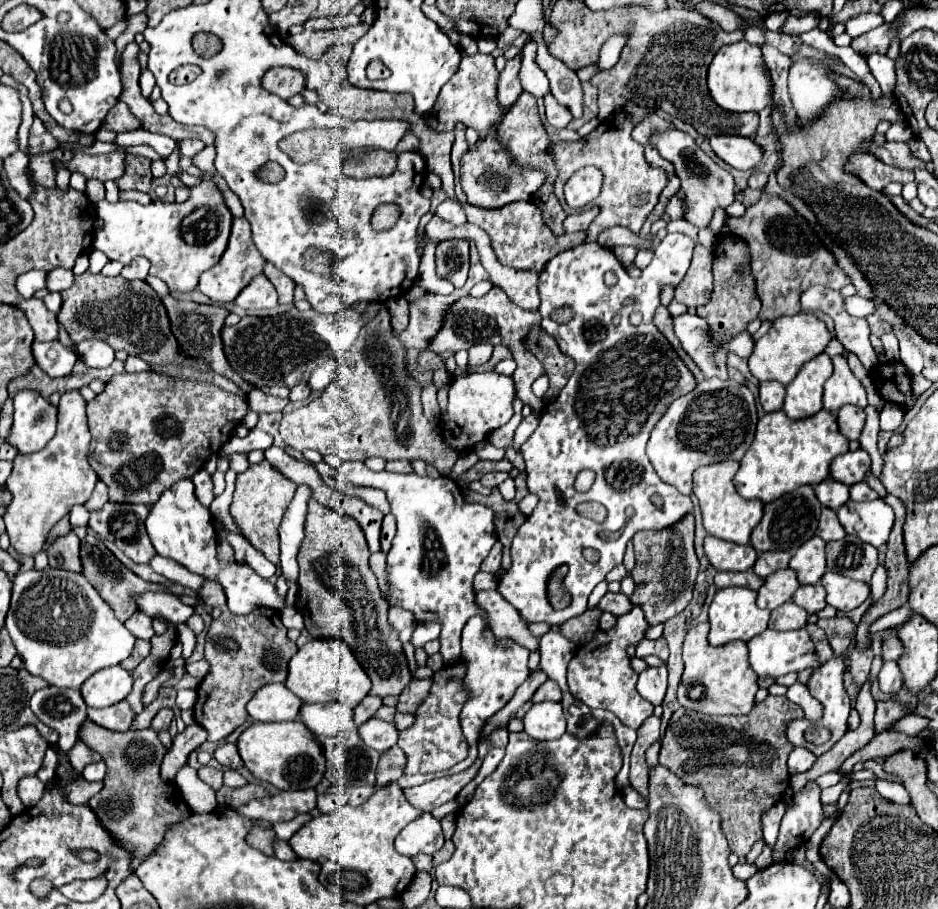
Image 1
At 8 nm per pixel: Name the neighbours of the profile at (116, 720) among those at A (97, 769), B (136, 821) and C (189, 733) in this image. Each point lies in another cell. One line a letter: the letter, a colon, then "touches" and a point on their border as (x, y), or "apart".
A: apart
B: touches (106, 727)
C: apart

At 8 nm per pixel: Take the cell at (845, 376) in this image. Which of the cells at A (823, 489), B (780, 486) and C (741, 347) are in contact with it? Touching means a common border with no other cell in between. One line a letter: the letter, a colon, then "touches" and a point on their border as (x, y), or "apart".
A: apart
B: touches (828, 410)
C: apart

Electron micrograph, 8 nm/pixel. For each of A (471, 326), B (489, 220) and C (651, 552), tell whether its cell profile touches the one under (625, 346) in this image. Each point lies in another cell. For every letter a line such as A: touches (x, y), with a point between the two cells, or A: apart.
A: touches (540, 315)
B: touches (559, 253)
C: touches (662, 528)

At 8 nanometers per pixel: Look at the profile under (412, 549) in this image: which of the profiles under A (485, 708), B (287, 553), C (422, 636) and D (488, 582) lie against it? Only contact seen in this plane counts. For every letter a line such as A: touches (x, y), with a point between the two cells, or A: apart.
A: touches (468, 620)
B: apart
C: touches (431, 621)
D: touches (472, 582)

